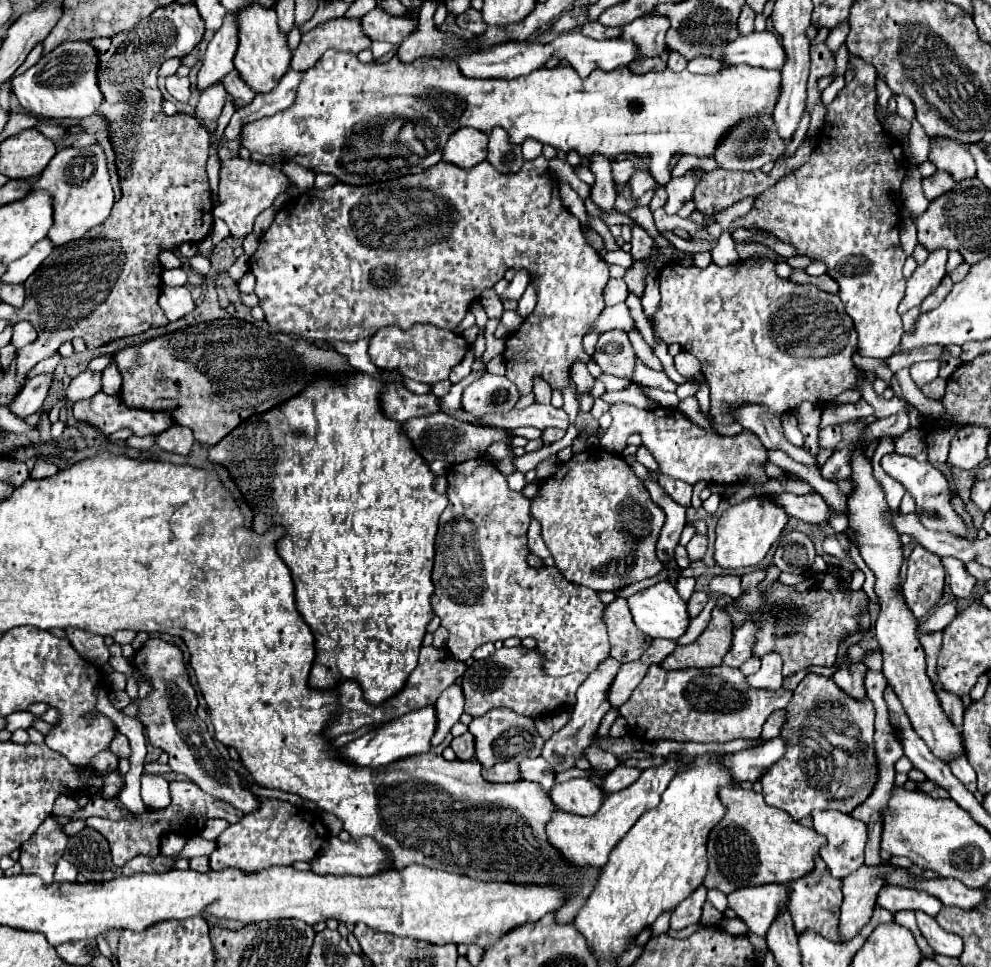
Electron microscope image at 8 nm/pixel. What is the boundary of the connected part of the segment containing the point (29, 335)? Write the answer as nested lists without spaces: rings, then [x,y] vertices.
[[[17,322],[15,326],[13,326],[13,338],[11,338],[11,342],[17,346],[17,348],[23,348],[23,346],[27,346],[27,344],[31,344],[33,340],[37,338],[37,332],[35,332],[35,328],[29,324],[29,322]]]

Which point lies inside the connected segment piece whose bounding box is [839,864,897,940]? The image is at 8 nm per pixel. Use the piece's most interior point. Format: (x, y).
(860, 889)

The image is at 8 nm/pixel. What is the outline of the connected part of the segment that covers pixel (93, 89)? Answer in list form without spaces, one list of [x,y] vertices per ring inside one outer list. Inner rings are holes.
[[[75,40],[59,44],[55,50],[41,56],[27,72],[15,76],[11,86],[21,106],[29,114],[41,118],[87,118],[103,104],[99,88],[99,56],[89,42]]]

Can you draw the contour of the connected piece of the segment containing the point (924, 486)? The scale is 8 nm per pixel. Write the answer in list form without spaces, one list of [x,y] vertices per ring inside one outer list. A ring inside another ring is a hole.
[[[885,454],[881,460],[881,466],[889,476],[899,480],[905,486],[905,490],[915,498],[915,514],[919,516],[925,528],[937,530],[937,532],[949,532],[957,538],[967,536],[967,526],[963,518],[953,510],[953,504],[951,504],[949,480],[939,468],[935,468],[931,462],[917,462],[915,458],[901,456],[901,454]]]

